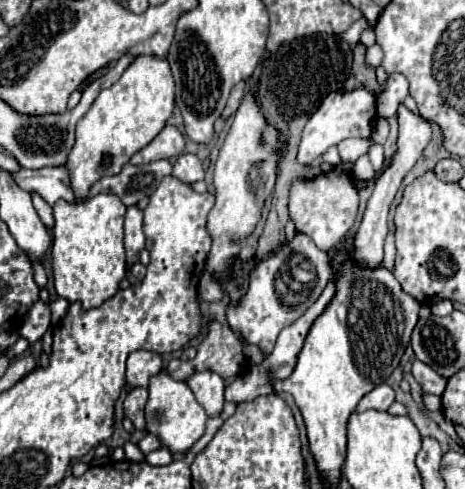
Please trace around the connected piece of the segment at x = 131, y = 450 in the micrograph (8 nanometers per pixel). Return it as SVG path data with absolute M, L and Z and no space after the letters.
M126 441L123 445L123 449L127 460L135 463L145 462L145 455L141 452L137 445Z

